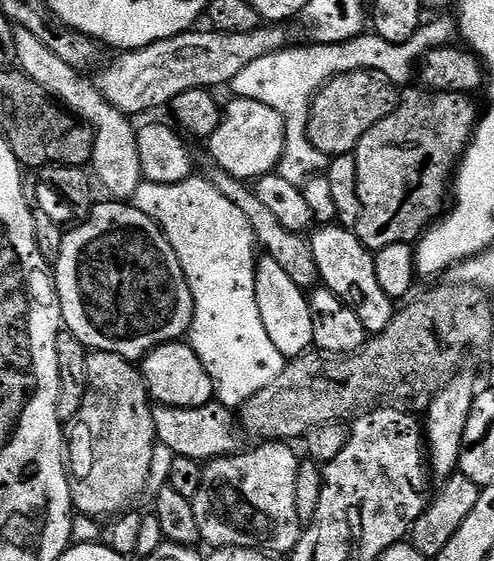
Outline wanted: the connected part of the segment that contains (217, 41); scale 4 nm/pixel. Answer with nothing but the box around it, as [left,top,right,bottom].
[96,23,291,115]

